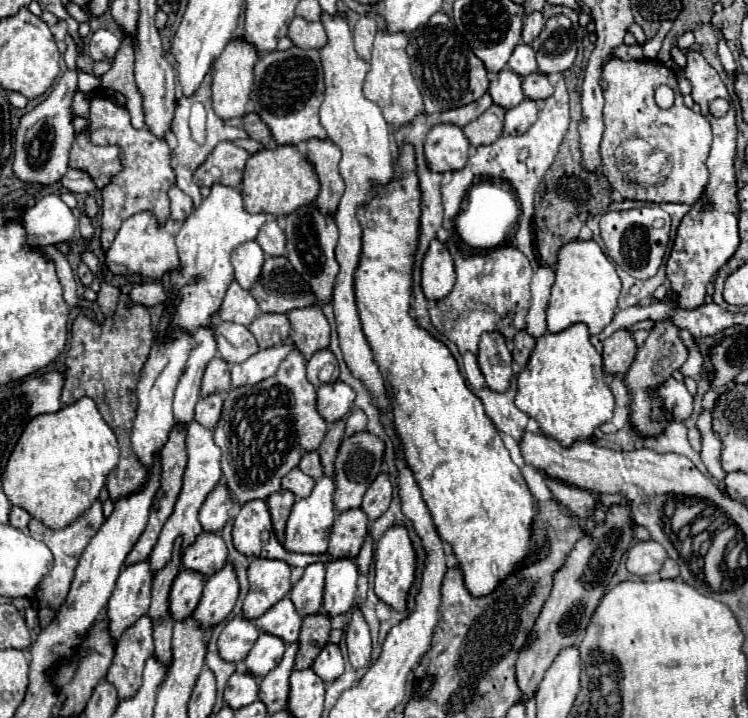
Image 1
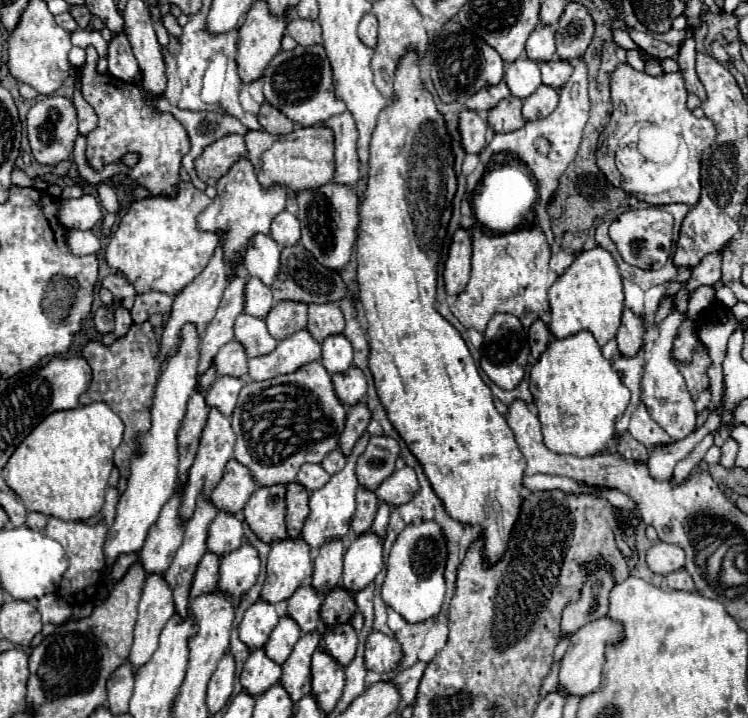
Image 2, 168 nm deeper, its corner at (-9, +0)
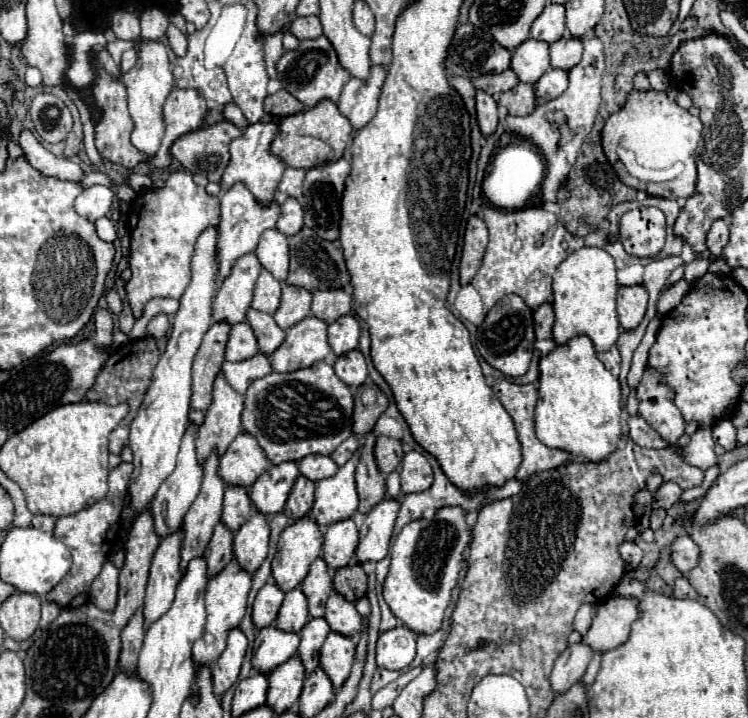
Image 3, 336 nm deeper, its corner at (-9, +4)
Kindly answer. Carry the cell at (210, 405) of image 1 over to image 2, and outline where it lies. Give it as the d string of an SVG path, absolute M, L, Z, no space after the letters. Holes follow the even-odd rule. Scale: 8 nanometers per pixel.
M221 376L209 388L207 404L211 408L219 408L219 412L223 412L223 416L231 416L235 402L237 402L237 394L241 388L243 388L243 382L239 378Z

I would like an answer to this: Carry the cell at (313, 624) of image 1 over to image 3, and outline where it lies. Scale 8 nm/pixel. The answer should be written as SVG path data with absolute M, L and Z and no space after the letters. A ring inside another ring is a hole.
M361 564L343 566L343 568L335 570L333 584L335 584L337 592L341 592L347 600L355 602L355 600L363 598L367 592L367 574Z

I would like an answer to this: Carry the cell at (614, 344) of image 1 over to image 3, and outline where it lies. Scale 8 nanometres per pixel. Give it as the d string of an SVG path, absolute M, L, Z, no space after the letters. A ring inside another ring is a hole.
M643 284L619 286L617 290L617 314L625 330L633 330L645 316L647 310L647 290Z

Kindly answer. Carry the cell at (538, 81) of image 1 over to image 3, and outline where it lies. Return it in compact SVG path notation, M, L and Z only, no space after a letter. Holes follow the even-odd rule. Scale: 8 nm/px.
M565 36L551 44L549 48L551 54L551 66L561 68L561 70L571 70L575 64L579 64L581 54L583 54L583 42L581 38L575 36Z

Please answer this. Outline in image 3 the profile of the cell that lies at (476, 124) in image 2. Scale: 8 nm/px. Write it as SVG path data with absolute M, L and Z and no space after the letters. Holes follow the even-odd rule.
M477 90L477 122L479 122L483 136L493 134L499 122L495 98L483 90Z

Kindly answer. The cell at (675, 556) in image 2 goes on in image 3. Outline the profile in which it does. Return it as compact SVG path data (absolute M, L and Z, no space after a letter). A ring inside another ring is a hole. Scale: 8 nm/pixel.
M683 534L679 536L673 544L671 544L671 560L673 564L687 574L689 570L693 570L699 564L701 558L701 548L691 540L691 536Z

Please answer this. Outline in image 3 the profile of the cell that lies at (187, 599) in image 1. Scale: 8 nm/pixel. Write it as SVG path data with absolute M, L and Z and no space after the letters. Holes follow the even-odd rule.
M223 522L215 526L213 538L203 556L207 558L209 578L219 574L233 560L233 532Z

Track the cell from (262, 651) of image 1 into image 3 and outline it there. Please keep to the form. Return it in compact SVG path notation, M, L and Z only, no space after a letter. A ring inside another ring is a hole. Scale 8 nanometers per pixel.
M299 588L287 592L285 600L281 604L277 622L275 622L277 628L299 632L307 624L307 620L309 620L309 612L307 612L307 598L305 598L305 594Z

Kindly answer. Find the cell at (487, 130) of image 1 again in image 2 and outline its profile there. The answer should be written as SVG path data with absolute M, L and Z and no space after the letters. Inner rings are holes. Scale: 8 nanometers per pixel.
M509 96L505 100L501 100L495 108L489 110L487 114L487 124L493 132L513 132L519 130L525 122L521 116L521 106L523 102L515 96Z

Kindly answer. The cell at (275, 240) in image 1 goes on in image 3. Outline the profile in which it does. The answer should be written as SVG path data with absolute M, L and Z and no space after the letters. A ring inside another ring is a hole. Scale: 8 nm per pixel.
M287 198L281 206L281 216L277 220L277 230L285 236L293 236L303 228L303 208L295 198Z

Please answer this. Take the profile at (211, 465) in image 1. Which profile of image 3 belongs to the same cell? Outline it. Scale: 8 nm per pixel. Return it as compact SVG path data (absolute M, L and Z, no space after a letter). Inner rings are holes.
M219 374L213 386L213 402L205 412L203 424L199 426L199 436L197 436L199 460L205 460L215 448L219 456L223 456L227 446L241 432L243 408L245 408L245 398L227 384L223 374Z

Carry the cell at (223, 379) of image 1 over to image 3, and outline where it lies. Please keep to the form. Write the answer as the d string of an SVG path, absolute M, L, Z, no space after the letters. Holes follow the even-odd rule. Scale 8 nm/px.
M247 322L233 324L229 340L227 340L225 360L241 362L241 360L247 360L247 358L255 356L257 352L259 352L259 348L257 348L257 338L255 338L253 328Z

